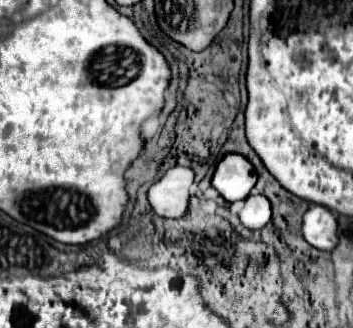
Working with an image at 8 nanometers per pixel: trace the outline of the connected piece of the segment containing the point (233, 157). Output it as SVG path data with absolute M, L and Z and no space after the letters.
M229 153L219 161L211 183L227 203L233 203L249 195L257 183L257 173L243 155Z

